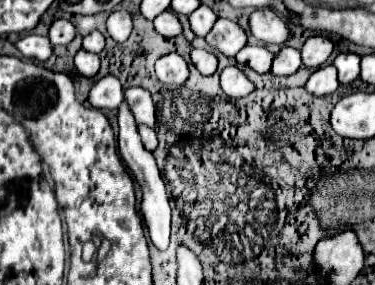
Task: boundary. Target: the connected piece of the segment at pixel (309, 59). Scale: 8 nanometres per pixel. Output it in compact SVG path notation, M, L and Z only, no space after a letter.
M316 34L316 36L308 38L300 50L302 52L302 64L308 68L318 68L328 60L332 50L334 50L334 42L324 34Z

